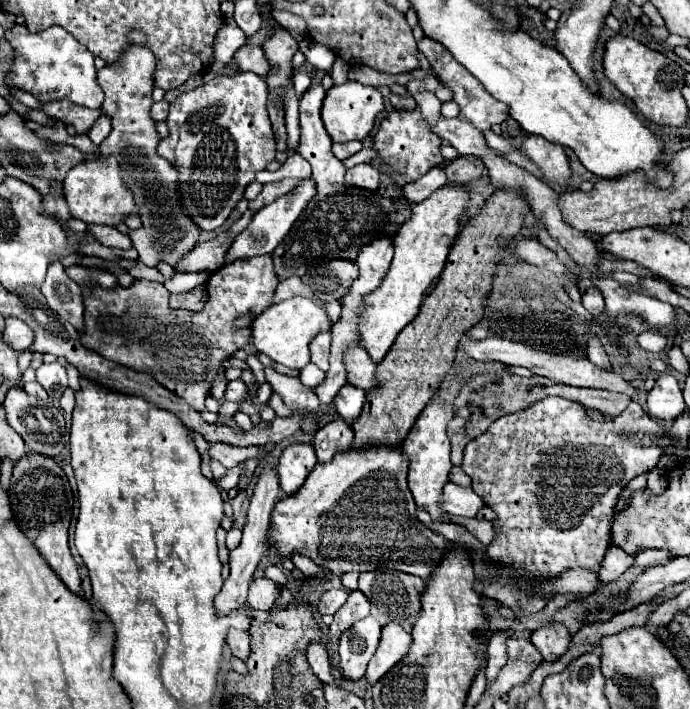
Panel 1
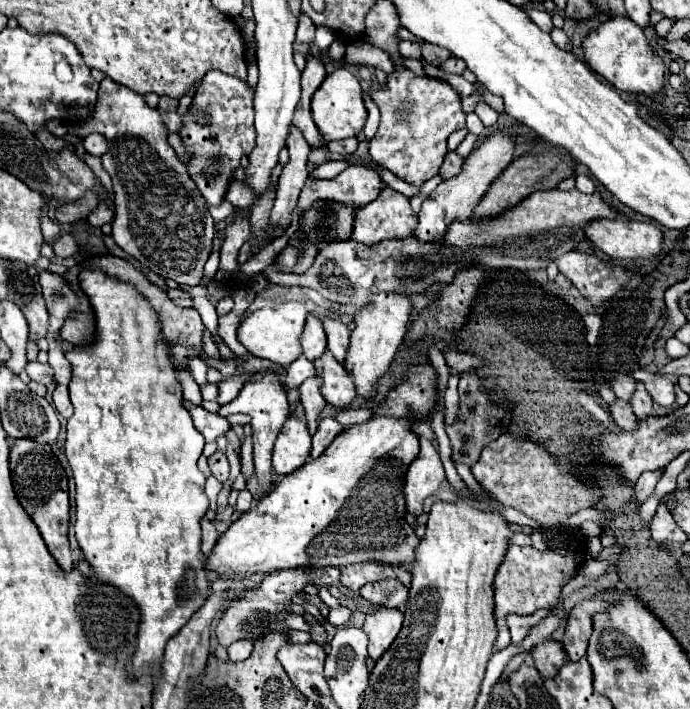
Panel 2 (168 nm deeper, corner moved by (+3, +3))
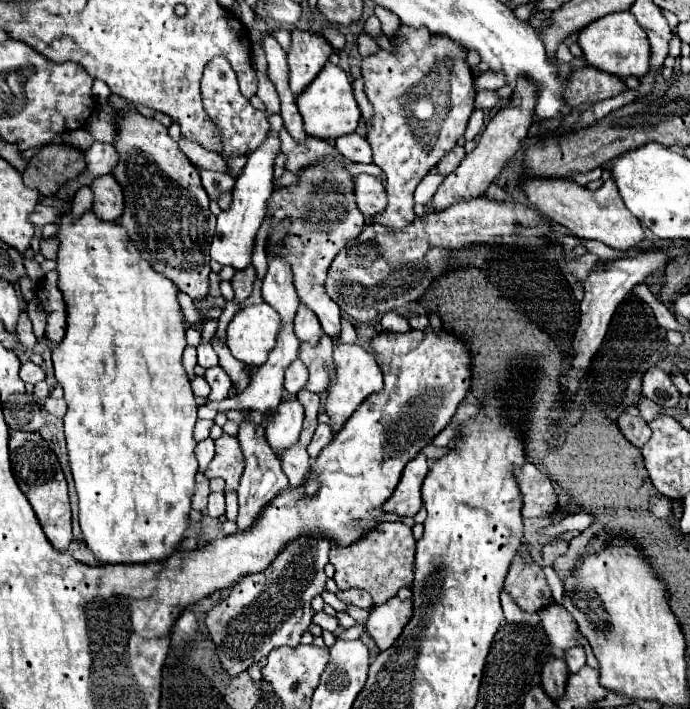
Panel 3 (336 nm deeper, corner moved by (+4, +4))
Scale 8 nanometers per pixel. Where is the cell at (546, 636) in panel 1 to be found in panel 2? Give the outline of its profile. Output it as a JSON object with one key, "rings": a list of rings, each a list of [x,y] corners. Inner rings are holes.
{"rings":[[[545,640],[543,644],[533,648],[533,658],[535,658],[535,668],[543,678],[553,678],[559,668],[565,664],[567,654],[563,646],[555,640]]]}

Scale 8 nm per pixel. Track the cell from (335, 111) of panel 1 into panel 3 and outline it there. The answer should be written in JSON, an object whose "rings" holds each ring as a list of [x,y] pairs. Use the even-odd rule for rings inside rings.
{"rings":[[[326,63],[324,69],[314,79],[314,83],[308,85],[308,89],[304,91],[304,95],[300,95],[296,103],[298,103],[300,115],[304,119],[304,129],[312,137],[320,137],[324,141],[338,139],[340,135],[354,133],[356,127],[358,127],[360,107],[358,107],[356,99],[354,99],[352,83],[348,81],[346,73],[338,65]]]}

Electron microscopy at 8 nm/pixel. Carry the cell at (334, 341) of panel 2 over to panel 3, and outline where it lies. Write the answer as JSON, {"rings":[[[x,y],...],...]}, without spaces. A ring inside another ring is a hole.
{"rings":[[[320,163],[314,167],[308,167],[304,171],[298,173],[300,183],[292,185],[292,187],[284,187],[284,189],[276,189],[268,201],[268,213],[272,213],[272,227],[280,221],[280,219],[290,219],[292,227],[288,229],[288,237],[284,239],[284,249],[282,255],[286,257],[286,261],[292,265],[292,273],[294,273],[294,287],[298,291],[300,301],[316,313],[322,331],[332,337],[334,341],[338,341],[340,337],[340,309],[338,305],[326,295],[324,291],[324,279],[326,279],[326,271],[334,259],[334,255],[338,255],[340,249],[344,249],[348,239],[354,239],[360,235],[360,231],[364,229],[364,217],[362,213],[356,209],[354,203],[354,189],[352,189],[352,175],[342,169],[338,163]]]}

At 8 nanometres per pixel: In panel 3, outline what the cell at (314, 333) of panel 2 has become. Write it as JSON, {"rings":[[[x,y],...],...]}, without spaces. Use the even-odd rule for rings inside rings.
{"rings":[[[306,305],[298,307],[294,319],[294,333],[300,343],[318,343],[322,337],[322,327],[318,323],[318,317]]]}

